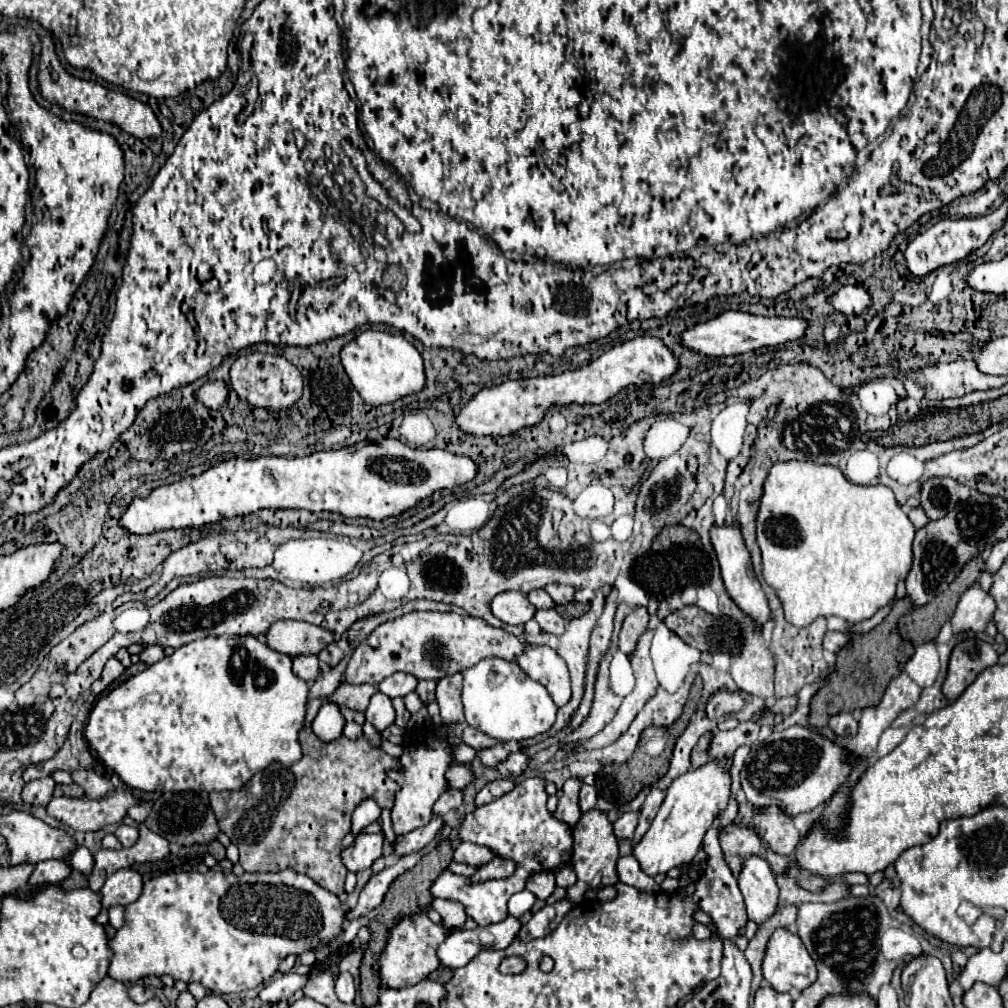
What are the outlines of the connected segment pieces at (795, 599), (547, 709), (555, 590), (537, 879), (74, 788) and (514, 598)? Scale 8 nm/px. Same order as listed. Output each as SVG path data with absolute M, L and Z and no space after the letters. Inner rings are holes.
M776 462L766 478L766 486L764 486L764 496L760 500L760 512L758 512L758 544L762 550L762 566L764 566L764 578L766 582L778 592L782 604L784 604L784 614L786 620L794 626L808 626L812 624L818 616L840 616L846 622L854 624L854 622L862 622L872 618L882 606L886 606L888 602L894 600L896 596L896 584L900 580L906 580L910 566L912 566L912 540L914 540L914 526L908 520L908 516L904 514L904 510L898 506L894 494L890 488L886 486L856 486L852 482L848 482L842 472L834 466L820 466L814 462Z
M502 658L480 660L464 672L462 704L466 722L498 742L528 740L548 732L556 722L558 710L542 684L530 680L516 662L506 662Z
M548 584L544 590L552 596L552 600L554 600L556 604L574 602L574 592L576 592L576 590L574 590L572 586L564 586L564 584Z
M538 872L538 874L534 874L534 876L528 880L526 888L528 888L536 898L546 900L546 898L554 892L554 888L556 888L554 872Z
M58 784L58 786L56 786L56 790L54 790L54 796L82 798L82 796L84 796L84 790L82 790L78 784L68 784L68 786L62 786L62 784Z
M502 592L492 600L492 614L504 624L526 624L534 618L536 608L520 592Z

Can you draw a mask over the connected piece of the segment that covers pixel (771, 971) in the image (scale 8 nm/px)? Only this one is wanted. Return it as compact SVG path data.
M778 928L772 934L766 956L764 956L762 970L764 970L764 978L770 982L770 986L776 992L790 992L792 988L804 990L804 988L808 988L808 984L816 982L816 962L804 948L804 942L798 936L794 936L792 932L788 932L786 928Z

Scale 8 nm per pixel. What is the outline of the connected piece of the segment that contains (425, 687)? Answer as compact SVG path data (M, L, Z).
M420 680L416 694L420 696L420 700L424 704L430 704L434 700L434 692L436 692L436 680Z

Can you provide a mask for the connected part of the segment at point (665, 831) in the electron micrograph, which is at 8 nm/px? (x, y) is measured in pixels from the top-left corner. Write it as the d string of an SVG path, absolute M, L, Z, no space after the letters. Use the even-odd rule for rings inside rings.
M732 758L708 760L700 768L692 768L678 776L666 790L666 798L644 838L634 846L634 856L648 876L664 874L670 868L686 866L698 852L704 832L712 826L714 818L726 810L732 786Z

